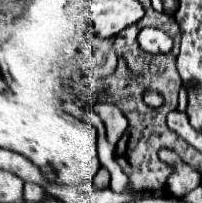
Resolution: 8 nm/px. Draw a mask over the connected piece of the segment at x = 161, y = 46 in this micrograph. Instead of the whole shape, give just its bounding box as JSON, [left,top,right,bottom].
[137,29,173,54]

